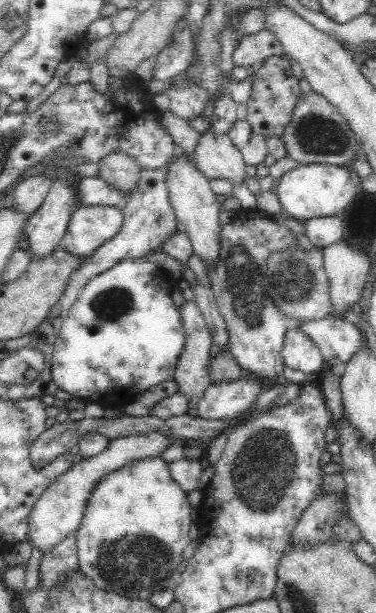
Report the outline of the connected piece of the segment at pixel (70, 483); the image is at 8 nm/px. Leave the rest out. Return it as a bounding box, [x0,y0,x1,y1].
[26,431,167,552]

